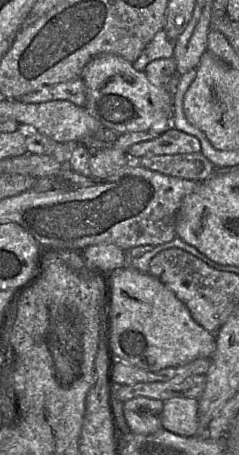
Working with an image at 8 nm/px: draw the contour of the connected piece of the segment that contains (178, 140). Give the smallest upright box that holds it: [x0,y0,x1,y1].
[127,125,201,159]

